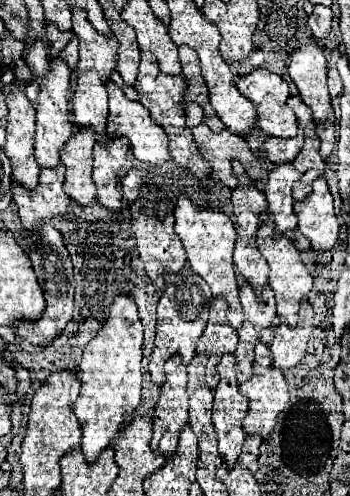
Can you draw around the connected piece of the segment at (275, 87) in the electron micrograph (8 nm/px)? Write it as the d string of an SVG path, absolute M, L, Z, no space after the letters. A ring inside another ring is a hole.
M254 69L238 79L238 91L256 107L258 127L266 135L294 137L298 131L296 115L286 105L288 83L268 69Z

